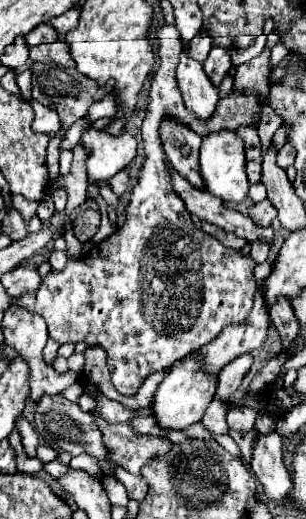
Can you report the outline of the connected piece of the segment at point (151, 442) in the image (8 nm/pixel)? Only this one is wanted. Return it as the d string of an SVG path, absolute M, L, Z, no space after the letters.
M97 417L99 429L103 431L103 441L111 447L111 455L115 455L115 463L127 469L133 475L141 475L141 467L147 465L155 457L167 457L173 449L173 443L167 437L151 437L139 435L131 427L131 423L111 425Z

